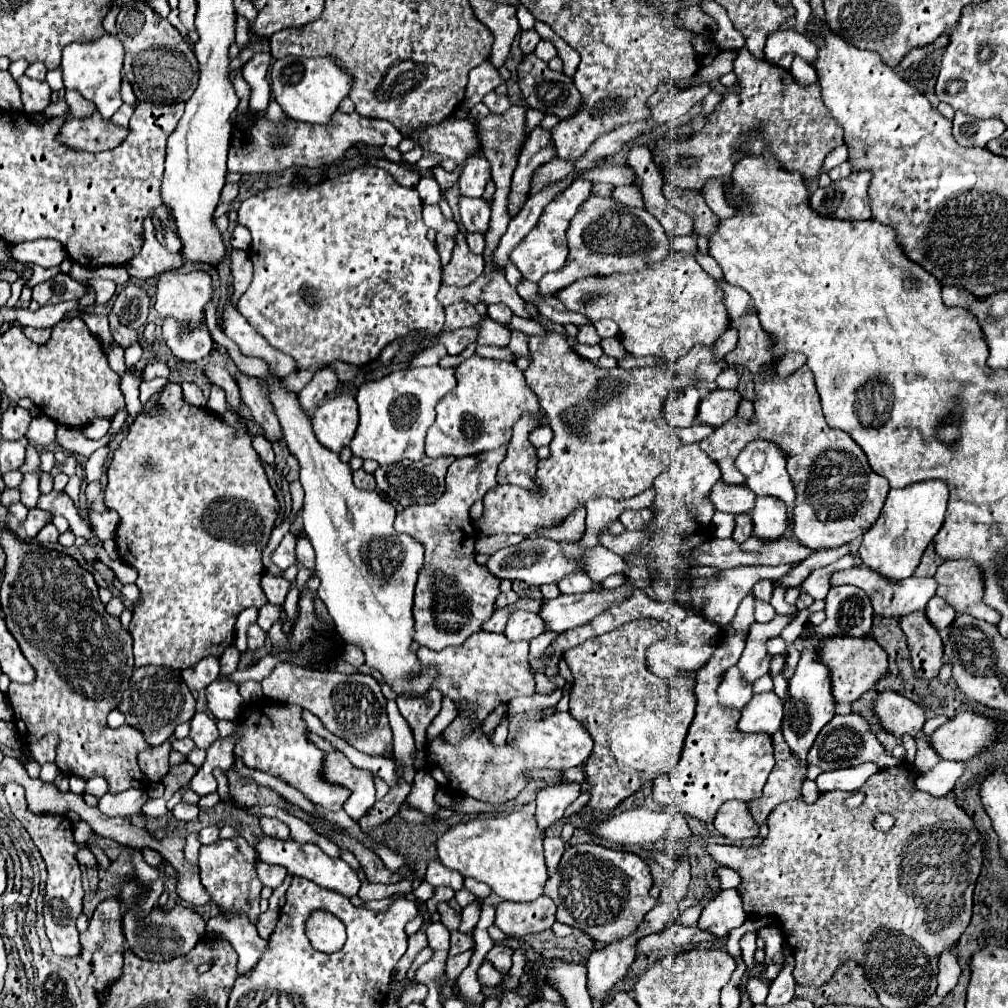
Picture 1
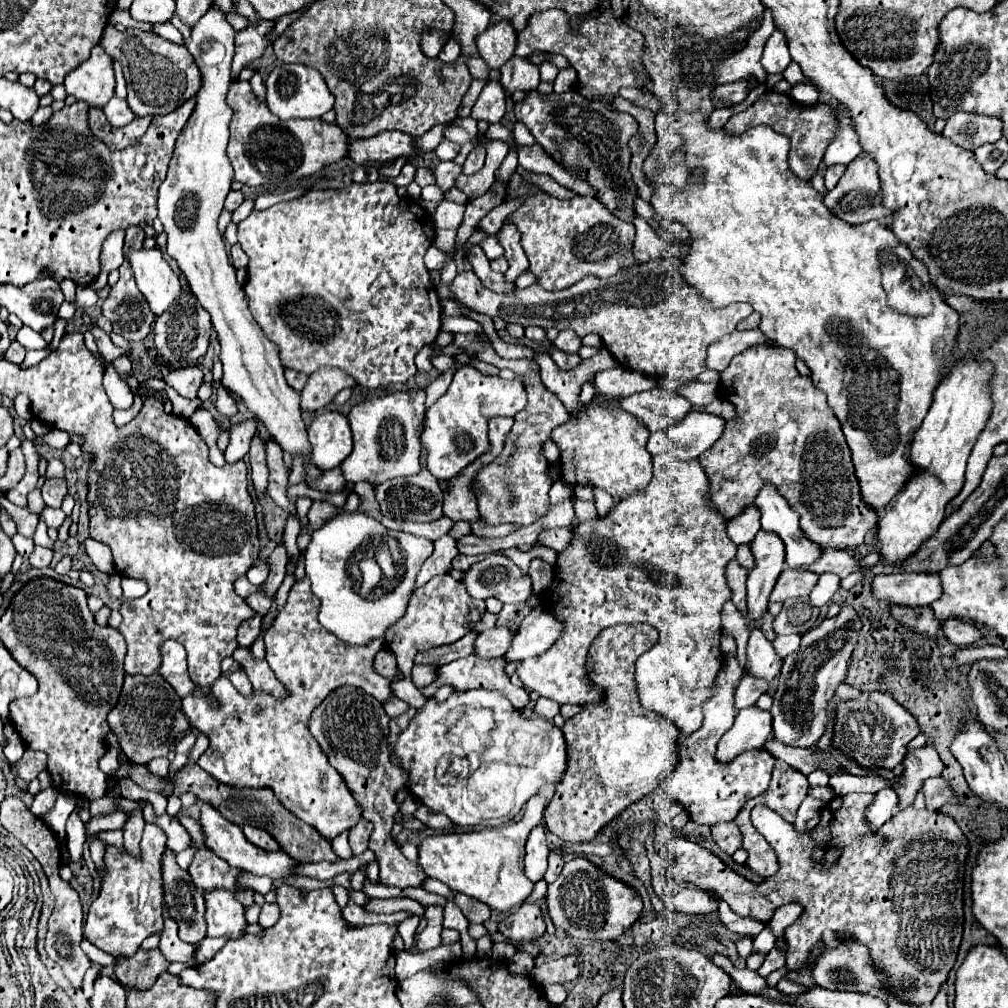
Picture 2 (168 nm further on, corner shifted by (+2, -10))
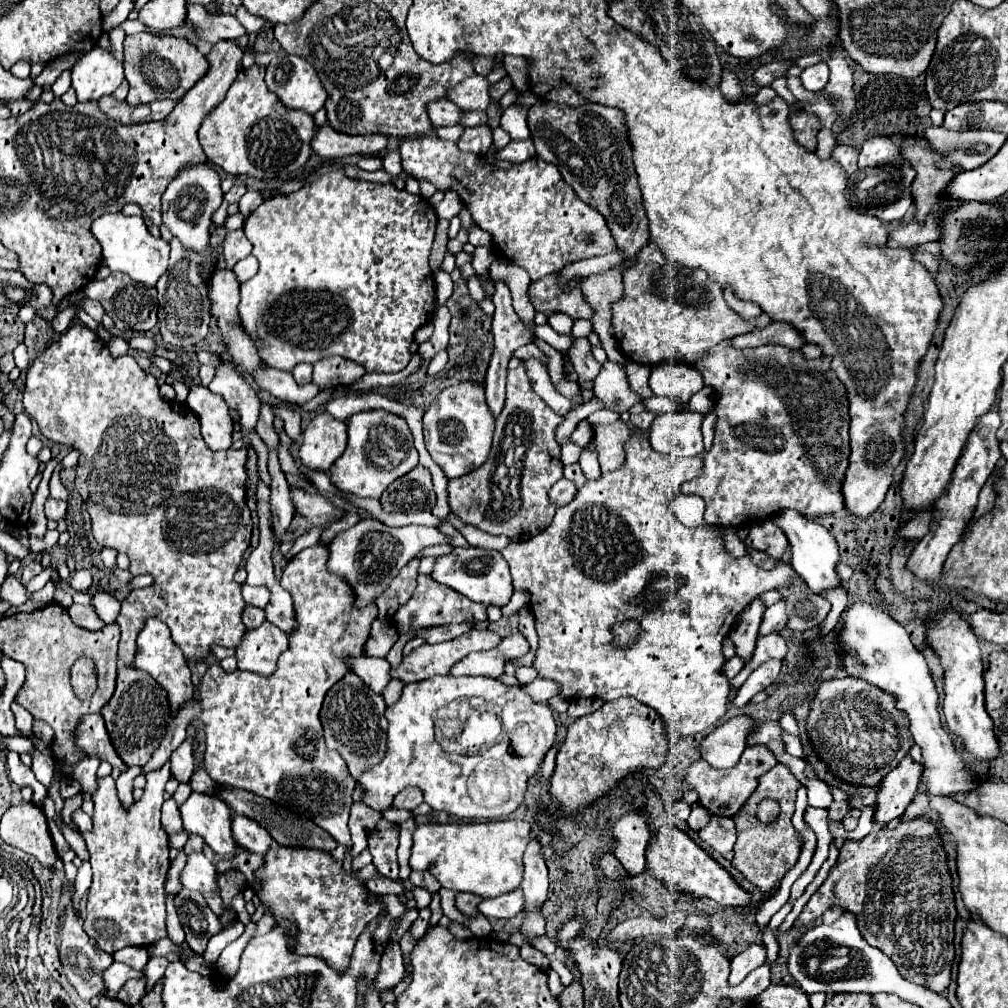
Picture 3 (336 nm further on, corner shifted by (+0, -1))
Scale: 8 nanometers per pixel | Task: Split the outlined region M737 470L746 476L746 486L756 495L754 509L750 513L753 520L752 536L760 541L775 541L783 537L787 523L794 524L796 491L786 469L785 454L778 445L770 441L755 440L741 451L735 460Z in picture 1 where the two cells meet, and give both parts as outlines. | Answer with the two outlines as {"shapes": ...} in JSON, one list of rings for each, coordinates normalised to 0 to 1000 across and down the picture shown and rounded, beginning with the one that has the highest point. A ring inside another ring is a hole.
{"shapes":[[[[749,437],[735,447],[729,456],[731,466],[740,472],[740,482],[749,489],[750,492],[763,492],[774,495],[780,504],[780,513],[783,521],[788,520],[788,504],[790,487],[780,465],[779,450],[776,449],[772,441],[764,438]]],[[[750,492],[744,513],[747,516],[746,532],[754,537],[769,537],[777,533],[782,515],[779,501],[774,495]]]]}

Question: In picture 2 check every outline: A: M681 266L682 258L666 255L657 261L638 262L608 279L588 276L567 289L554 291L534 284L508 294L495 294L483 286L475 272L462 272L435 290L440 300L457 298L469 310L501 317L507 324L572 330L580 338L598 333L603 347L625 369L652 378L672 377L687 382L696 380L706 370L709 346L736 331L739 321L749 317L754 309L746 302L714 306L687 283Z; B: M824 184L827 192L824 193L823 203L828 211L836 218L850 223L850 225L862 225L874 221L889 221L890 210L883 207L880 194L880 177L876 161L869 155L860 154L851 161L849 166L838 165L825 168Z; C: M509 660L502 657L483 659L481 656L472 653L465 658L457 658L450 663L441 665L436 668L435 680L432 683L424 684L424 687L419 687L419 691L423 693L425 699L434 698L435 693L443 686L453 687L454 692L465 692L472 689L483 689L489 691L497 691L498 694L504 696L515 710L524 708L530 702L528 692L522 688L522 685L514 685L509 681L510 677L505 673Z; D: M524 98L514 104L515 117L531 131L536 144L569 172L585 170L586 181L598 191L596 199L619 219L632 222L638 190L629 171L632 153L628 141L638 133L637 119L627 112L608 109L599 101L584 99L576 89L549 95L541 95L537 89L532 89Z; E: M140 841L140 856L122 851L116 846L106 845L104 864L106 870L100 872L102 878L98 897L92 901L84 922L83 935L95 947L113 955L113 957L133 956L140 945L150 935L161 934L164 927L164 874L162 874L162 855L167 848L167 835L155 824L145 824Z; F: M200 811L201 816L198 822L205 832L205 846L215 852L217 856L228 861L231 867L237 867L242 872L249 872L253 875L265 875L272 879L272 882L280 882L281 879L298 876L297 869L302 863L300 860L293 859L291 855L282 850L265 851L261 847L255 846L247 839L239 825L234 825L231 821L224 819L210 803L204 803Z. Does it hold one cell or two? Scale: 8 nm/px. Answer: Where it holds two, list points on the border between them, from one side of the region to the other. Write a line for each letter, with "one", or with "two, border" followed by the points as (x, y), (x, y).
A: one
B: two, border (847, 166), (836, 182), (836, 185), (827, 190)
C: one
D: one
E: one
F: one

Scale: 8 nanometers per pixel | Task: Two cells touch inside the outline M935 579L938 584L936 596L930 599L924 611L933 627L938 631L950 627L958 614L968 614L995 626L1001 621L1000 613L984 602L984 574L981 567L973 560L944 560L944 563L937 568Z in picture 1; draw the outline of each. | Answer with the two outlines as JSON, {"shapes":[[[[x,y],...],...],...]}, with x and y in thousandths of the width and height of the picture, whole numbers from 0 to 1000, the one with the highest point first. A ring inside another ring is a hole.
{"shapes":[[[[937,556],[937,559],[930,563],[928,574],[931,579],[929,591],[934,592],[943,600],[949,610],[960,609],[967,612],[967,614],[977,615],[987,621],[993,616],[992,608],[976,597],[976,569],[973,563],[965,556]]],[[[932,591],[923,594],[917,606],[926,622],[931,626],[942,622],[949,611],[947,604],[943,603],[943,600]]]]}

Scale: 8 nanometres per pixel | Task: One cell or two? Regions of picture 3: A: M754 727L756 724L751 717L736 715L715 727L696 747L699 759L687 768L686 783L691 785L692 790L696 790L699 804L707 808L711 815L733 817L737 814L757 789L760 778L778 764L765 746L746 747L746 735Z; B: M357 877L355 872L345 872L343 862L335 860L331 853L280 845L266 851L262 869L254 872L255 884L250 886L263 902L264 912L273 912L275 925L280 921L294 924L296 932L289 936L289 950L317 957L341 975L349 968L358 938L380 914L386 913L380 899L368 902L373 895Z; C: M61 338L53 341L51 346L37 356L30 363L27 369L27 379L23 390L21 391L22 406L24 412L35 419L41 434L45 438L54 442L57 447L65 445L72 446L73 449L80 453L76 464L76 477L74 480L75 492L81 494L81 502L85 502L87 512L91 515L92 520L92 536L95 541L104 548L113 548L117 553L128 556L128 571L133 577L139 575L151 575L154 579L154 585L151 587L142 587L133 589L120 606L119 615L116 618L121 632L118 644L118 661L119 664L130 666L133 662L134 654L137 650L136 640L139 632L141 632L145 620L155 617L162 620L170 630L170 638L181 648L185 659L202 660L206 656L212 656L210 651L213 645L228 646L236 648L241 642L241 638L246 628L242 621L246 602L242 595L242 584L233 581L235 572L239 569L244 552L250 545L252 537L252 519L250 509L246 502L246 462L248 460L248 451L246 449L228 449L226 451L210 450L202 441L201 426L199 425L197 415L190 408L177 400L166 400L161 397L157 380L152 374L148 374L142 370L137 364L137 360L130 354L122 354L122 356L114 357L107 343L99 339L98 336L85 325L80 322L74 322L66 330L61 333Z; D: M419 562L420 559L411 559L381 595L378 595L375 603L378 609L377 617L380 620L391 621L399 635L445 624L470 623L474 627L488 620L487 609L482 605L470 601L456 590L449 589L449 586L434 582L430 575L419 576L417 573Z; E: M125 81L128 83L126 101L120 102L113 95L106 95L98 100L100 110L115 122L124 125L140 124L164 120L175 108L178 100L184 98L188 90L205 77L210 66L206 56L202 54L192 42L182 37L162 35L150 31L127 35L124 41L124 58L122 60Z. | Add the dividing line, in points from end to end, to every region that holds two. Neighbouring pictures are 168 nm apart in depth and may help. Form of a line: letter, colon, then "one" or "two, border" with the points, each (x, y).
A: two, border (745, 746), (738, 761), (731, 767), (720, 769), (699, 758)
B: one
C: one
D: two, border (418, 575), (415, 580), (416, 586), (412, 593), (394, 613), (391, 621)
E: two, border (126, 100), (131, 105), (166, 98), (172, 98), (177, 101)

